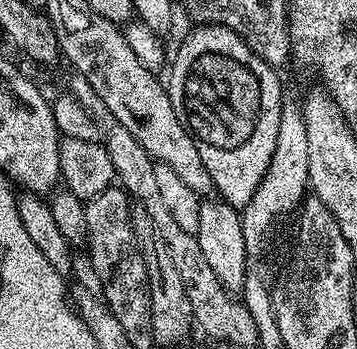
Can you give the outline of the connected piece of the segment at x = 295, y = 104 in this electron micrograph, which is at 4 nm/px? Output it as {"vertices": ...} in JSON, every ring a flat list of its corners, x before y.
{"vertices":[[289,95,282,96,281,99,281,118,279,119,279,139,275,147,275,155,272,165,267,169,267,175,259,187,259,191,253,196,253,201,241,213,243,223,243,239,247,243,247,251,250,255,256,254,257,249,261,249,269,241,269,236,277,229,277,213,296,214,301,208,302,201,307,196,309,189,309,168,307,167,307,123,303,112,303,105,300,100]]}

